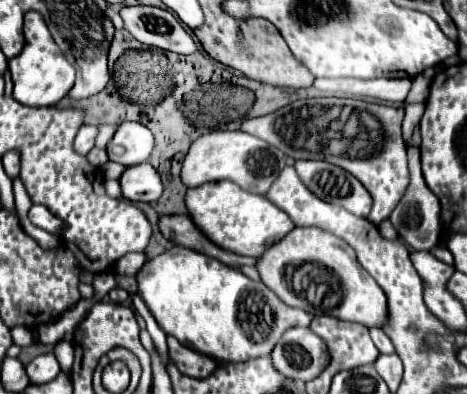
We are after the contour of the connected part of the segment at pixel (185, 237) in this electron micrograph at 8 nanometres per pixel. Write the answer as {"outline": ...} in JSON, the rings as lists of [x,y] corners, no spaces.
{"outline":[[[161,214],[159,216],[159,230],[167,240],[171,240],[171,242],[175,242],[179,246],[197,250],[201,254],[207,254],[211,258],[217,258],[219,262],[223,262],[227,266],[233,266],[233,268],[257,262],[255,258],[247,258],[247,256],[239,256],[239,254],[221,250],[211,240],[207,240],[199,232],[199,228],[191,222],[191,218],[185,216],[185,214]]]}

